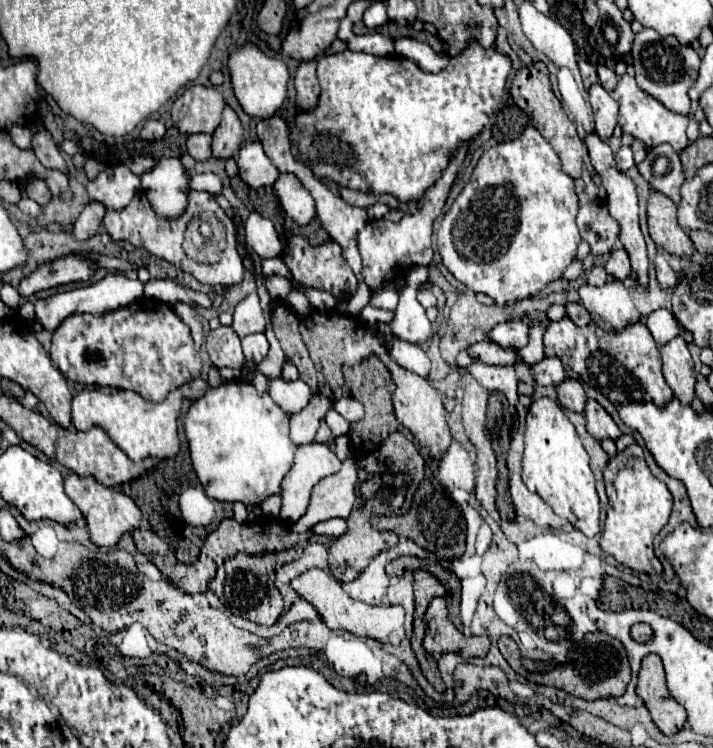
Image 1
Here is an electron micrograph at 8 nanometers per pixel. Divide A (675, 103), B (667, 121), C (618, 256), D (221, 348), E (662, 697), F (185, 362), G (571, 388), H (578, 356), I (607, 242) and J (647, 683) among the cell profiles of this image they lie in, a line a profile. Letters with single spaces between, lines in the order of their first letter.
A
B
C
D
E J
F
G
H
I

